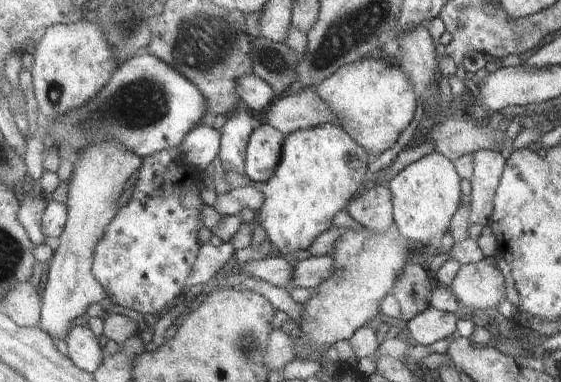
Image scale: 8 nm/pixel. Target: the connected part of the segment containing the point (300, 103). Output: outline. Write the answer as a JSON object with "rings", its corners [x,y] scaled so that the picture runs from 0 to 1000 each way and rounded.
{"rings":[[[558,230],[526,233],[496,254],[472,293],[476,322],[508,356],[524,343],[606,322],[595,285]]]}

